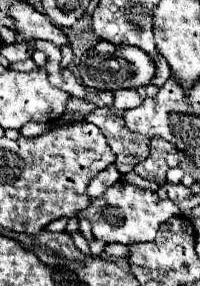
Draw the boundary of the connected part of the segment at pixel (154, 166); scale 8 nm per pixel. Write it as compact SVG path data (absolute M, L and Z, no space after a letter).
M152 138L150 144L150 156L140 162L134 172L144 178L144 180L152 180L156 184L164 184L166 180L166 172L170 168L176 168L180 164L180 152L176 146L172 146L166 140L160 138Z

